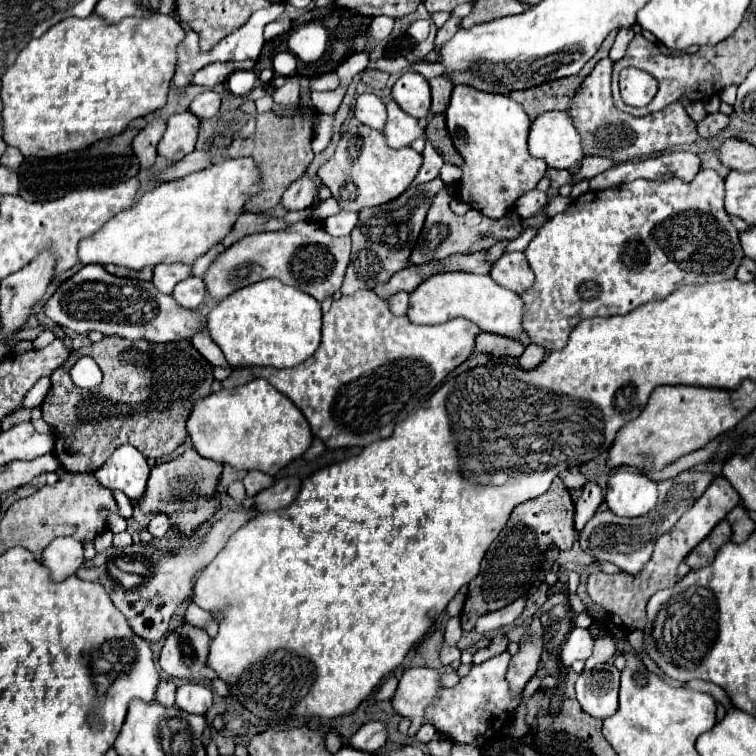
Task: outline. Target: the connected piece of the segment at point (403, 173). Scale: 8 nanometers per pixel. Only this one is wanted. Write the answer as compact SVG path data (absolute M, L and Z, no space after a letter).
M358 125L348 129L336 147L336 153L318 169L320 181L332 191L344 211L360 211L364 207L376 207L402 195L414 181L422 165L422 155L412 147L392 149L386 145L384 135L376 129Z

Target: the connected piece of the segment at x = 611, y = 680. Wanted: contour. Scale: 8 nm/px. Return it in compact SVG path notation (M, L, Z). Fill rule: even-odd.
M612 663L580 673L576 681L576 699L582 709L598 719L606 719L618 711L620 671Z

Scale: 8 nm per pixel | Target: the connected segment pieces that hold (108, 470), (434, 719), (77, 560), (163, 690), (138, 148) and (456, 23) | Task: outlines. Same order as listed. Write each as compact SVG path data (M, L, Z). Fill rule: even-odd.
M122 445L94 473L94 477L98 479L100 485L108 489L120 489L132 501L136 501L142 497L146 489L148 473L150 473L150 467L146 459L140 455L140 451L134 449L132 445Z
M504 651L480 665L472 665L470 673L462 677L454 687L442 687L438 699L428 705L428 711L424 713L424 723L430 723L438 733L442 733L448 741L456 745L472 745L482 747L486 739L494 737L500 727L514 717L518 707L524 703L524 695L518 693L512 697L510 685L504 679L508 669L510 653Z
M72 537L54 539L44 551L42 563L50 569L54 581L64 581L74 575L84 563L84 547Z
M160 681L160 685L156 687L156 701L160 701L164 707L172 707L174 705L174 693L176 693L176 683L170 681Z
M152 121L150 125L146 125L132 141L132 149L134 149L134 155L138 157L140 161L140 169L150 169L158 157L156 153L156 145L162 137L166 129L166 121Z
M450 17L436 33L436 41L434 41L434 47L442 47L444 41L450 41L452 35L460 29L460 19L458 17Z

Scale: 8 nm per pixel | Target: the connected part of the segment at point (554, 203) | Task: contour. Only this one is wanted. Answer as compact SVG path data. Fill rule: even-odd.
M552 197L550 201L548 201L548 205L544 207L544 213L546 213L546 217L554 217L554 215L558 215L560 211L564 211L566 207L570 205L570 197Z

